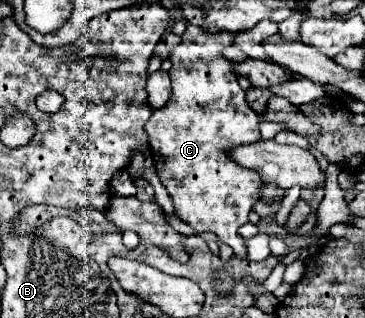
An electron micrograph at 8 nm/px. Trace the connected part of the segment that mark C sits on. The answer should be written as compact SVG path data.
M187 25L183 34L183 44L179 44L169 53L169 59L173 63L169 77L171 77L171 97L163 109L155 109L149 121L145 123L145 131L149 135L149 147L151 157L155 161L157 175L171 195L173 201L173 213L191 225L195 233L211 231L219 237L221 243L229 245L233 253L239 259L245 259L245 245L243 237L237 235L237 229L247 223L247 215L253 207L253 203L259 199L259 187L261 177L259 173L253 173L251 169L243 169L235 165L229 157L225 157L225 151L233 145L247 145L253 141L259 141L259 115L247 105L245 91L241 89L235 73L231 73L231 61L221 57L221 51L231 45L231 39L235 35L231 33L203 33L203 29L195 25Z

